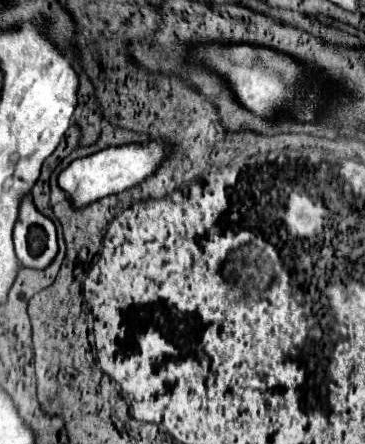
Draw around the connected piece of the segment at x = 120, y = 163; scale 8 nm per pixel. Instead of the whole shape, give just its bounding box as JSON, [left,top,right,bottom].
[58,141,168,209]

